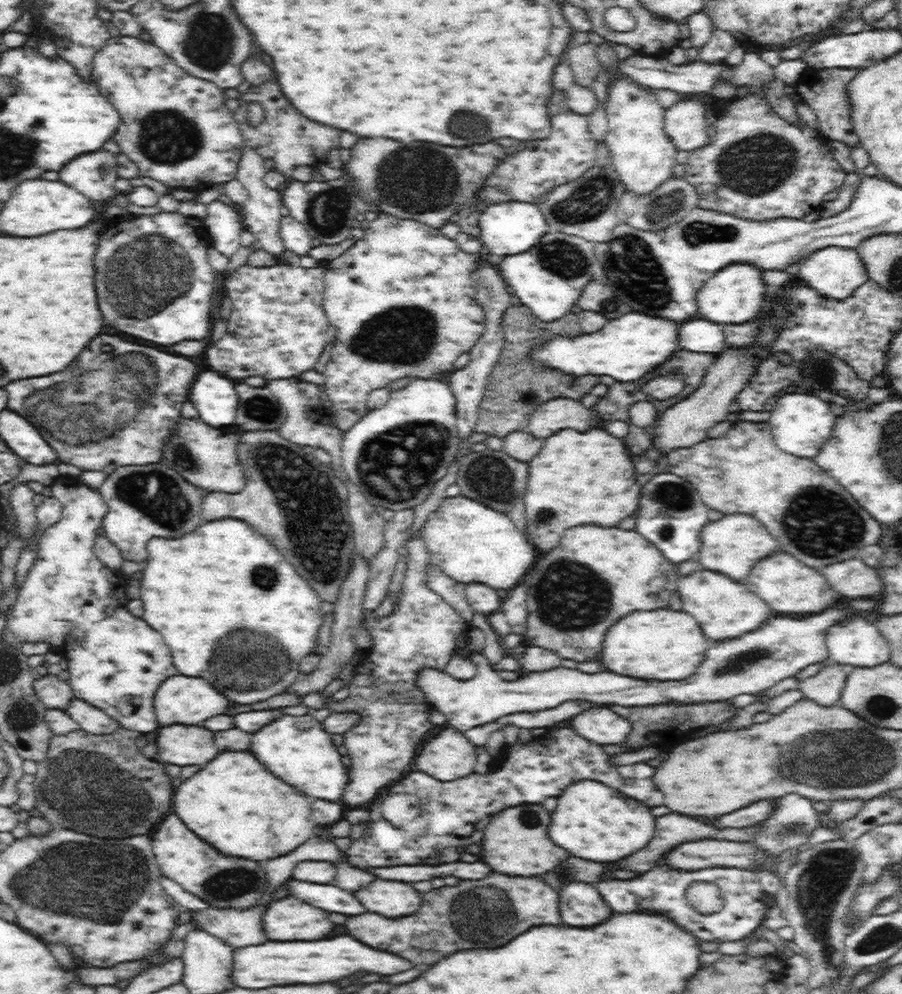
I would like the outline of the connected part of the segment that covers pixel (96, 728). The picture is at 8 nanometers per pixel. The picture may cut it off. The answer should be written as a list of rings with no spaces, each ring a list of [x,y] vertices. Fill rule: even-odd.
[[[72,696],[64,712],[79,726],[90,734],[110,734],[118,728],[116,721],[109,717],[104,710],[92,706],[89,702]]]

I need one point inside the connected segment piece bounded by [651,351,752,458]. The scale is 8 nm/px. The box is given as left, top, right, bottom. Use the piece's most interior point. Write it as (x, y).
(686, 424)

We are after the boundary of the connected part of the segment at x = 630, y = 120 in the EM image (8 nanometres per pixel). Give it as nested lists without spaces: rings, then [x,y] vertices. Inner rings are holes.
[[[623,77],[613,89],[609,90],[607,101],[603,104],[607,114],[607,133],[605,143],[612,158],[612,168],[627,193],[636,197],[647,197],[659,189],[676,166],[676,149],[664,135],[664,109],[660,107],[656,95],[642,91],[628,77]]]

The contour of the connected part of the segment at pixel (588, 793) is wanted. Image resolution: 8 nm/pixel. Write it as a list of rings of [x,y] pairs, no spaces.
[[[576,782],[558,798],[558,806],[548,826],[550,840],[572,856],[594,862],[624,860],[648,846],[654,836],[654,816],[640,802],[624,798],[620,792],[600,782]]]

